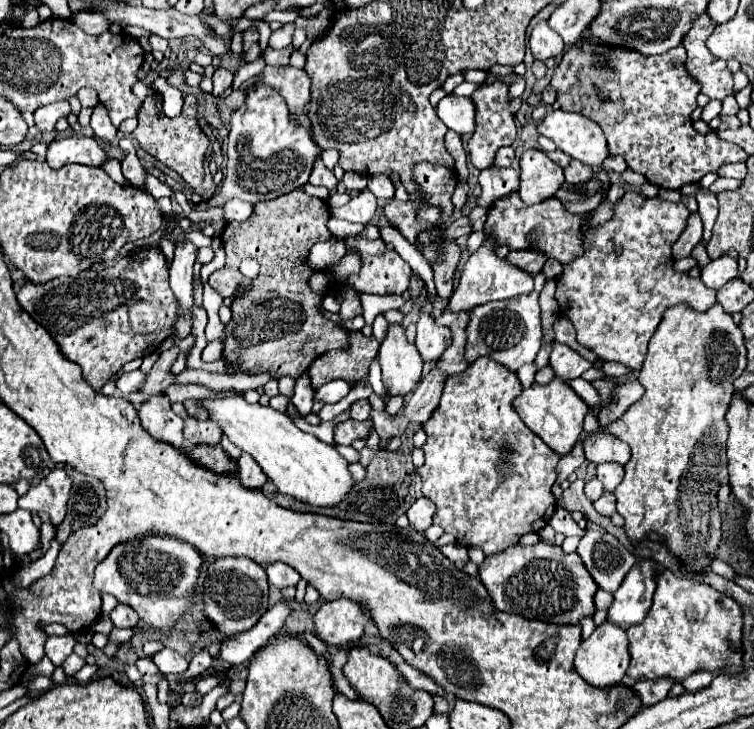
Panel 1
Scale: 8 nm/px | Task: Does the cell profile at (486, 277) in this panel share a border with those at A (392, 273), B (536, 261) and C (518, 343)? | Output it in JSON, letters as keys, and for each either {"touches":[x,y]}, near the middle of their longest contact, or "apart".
{"A":"apart","B":{"touches":[518,267]},"C":{"touches":[502,299]}}

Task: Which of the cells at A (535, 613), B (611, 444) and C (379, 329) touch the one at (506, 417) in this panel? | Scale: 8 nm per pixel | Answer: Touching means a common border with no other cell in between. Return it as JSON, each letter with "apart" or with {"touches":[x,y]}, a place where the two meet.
{"A":{"touches":[502,551]},"B":"apart","C":"apart"}

